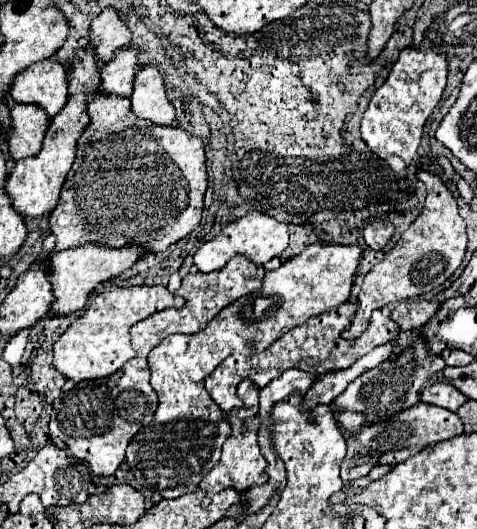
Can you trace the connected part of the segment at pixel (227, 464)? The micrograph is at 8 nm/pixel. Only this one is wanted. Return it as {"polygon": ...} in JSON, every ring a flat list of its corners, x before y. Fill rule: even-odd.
{"polygon":[[246,378,246,380,242,380,238,384,238,398,244,402,244,408,232,410,228,414,228,422,232,426,232,436,222,446,220,462,200,482,200,488,206,490,207,493,206,498,202,501,204,508,211,503,210,500,214,494,218,494,218,492,222,492,226,488,234,488,236,492,242,492,242,490,248,490,250,486,264,484,268,480,268,476,266,476,268,462,260,454,260,448,258,448,258,442,256,442,256,434,258,434,258,426,260,426,260,418,258,418,258,388]]}

